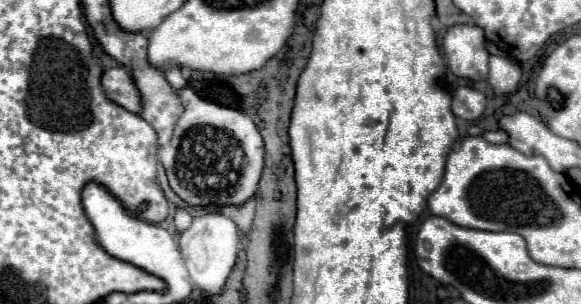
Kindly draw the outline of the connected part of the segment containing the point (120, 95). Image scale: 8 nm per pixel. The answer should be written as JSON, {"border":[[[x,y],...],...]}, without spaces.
{"border":[[[109,68],[101,76],[101,86],[107,98],[119,106],[123,106],[129,112],[139,112],[141,110],[141,100],[139,92],[133,84],[131,72],[127,68]]]}

